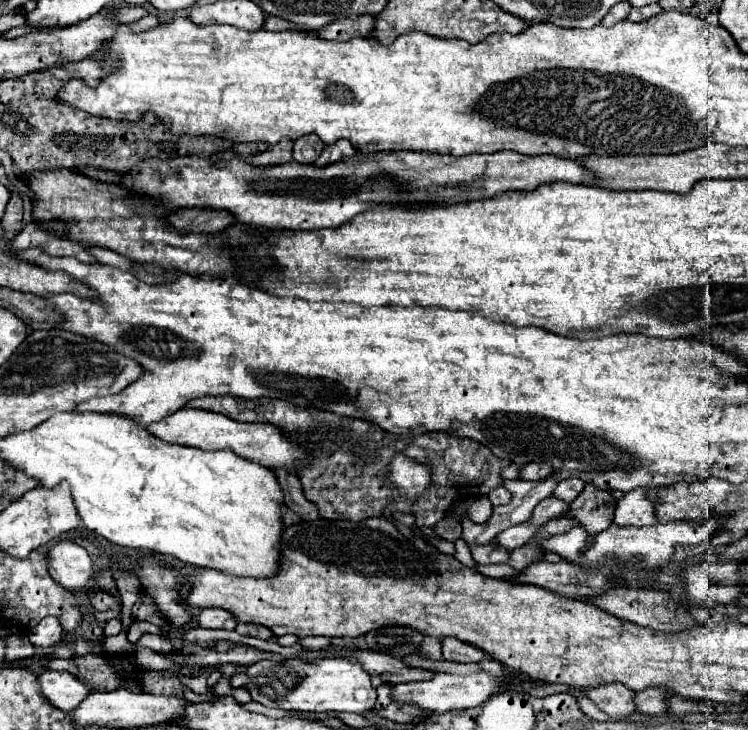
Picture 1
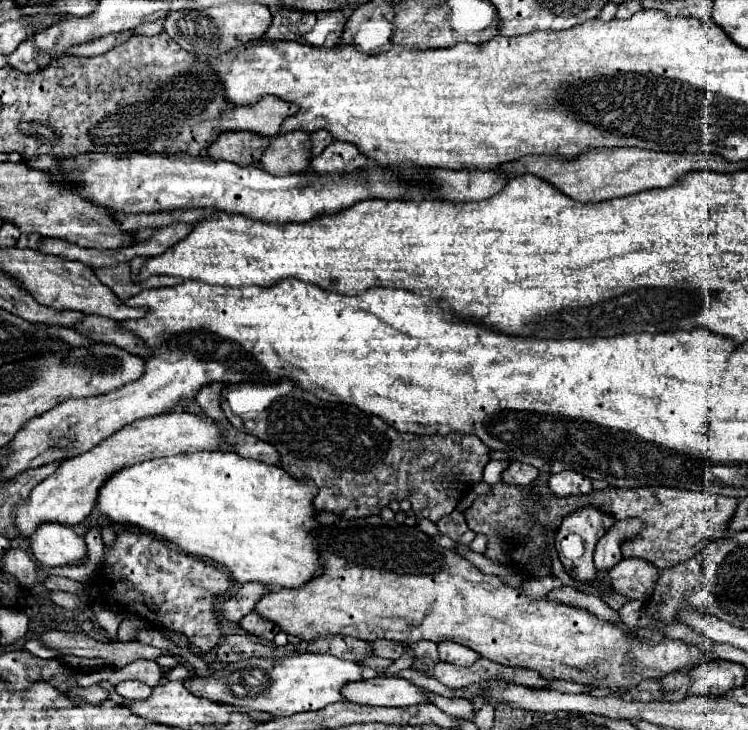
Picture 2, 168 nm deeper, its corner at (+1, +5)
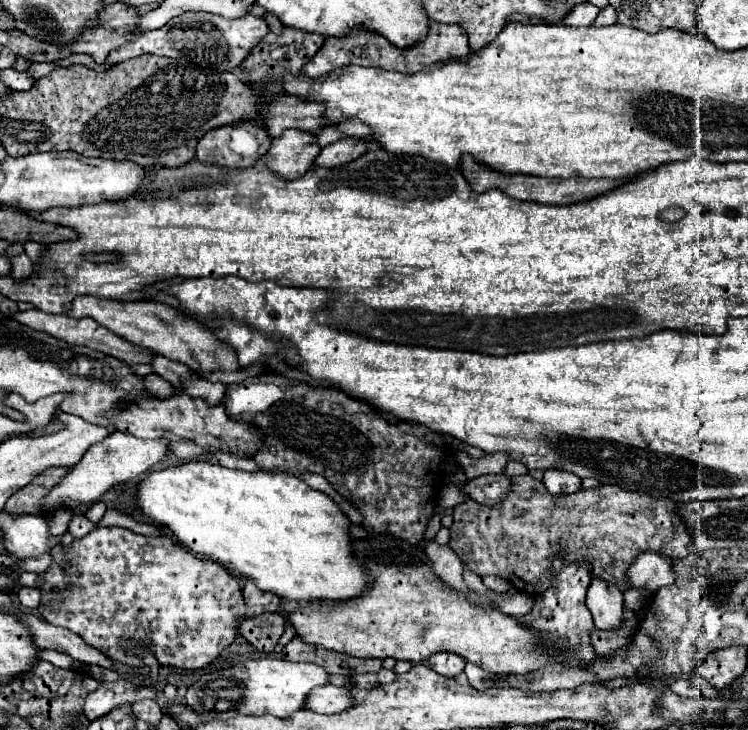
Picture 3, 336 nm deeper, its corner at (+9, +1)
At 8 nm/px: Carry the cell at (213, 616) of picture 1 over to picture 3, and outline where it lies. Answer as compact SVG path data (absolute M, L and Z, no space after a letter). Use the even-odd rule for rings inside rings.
M246 581L246 585L244 585L244 601L246 601L250 617L260 615L264 611L278 611L278 605L280 605L278 595L260 591L252 581Z

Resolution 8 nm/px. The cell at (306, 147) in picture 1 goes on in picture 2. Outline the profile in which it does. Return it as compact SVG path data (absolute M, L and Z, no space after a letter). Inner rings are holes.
M314 131L312 135L312 155L318 155L322 149L326 149L334 139L332 139L332 135L328 133L328 131Z

